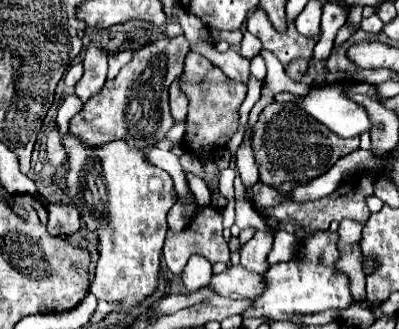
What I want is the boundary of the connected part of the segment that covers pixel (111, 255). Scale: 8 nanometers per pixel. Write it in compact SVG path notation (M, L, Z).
M71 94L57 112L57 124L69 166L65 174L65 194L81 212L87 230L99 240L99 262L91 292L97 300L117 302L121 308L131 308L157 288L157 276L161 272L159 254L167 234L165 216L177 202L177 196L173 196L171 176L149 164L145 150L133 148L125 140L113 140L89 148L81 138L69 134L69 120L82 107L81 100Z

